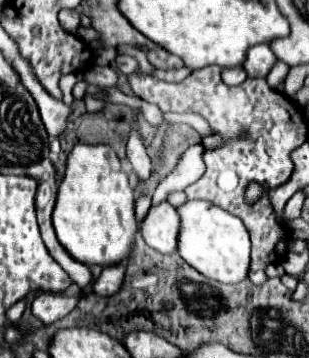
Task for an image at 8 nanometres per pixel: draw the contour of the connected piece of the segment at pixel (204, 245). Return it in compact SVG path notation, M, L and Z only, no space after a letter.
M187 201L177 211L181 215L177 253L207 279L215 279L219 283L245 281L251 265L251 241L243 221L209 201Z

